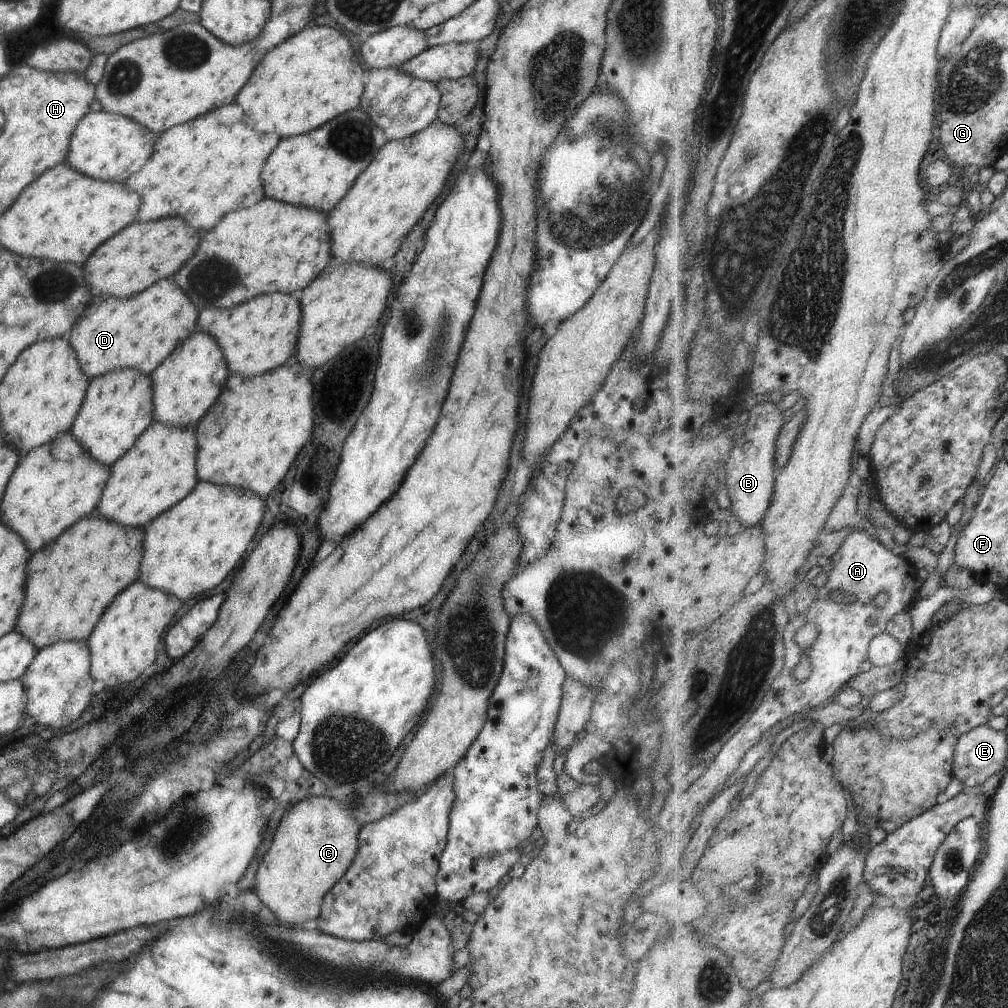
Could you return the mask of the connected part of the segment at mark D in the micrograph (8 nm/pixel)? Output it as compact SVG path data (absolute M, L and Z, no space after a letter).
M171 280L151 284L127 298L95 296L71 328L69 344L77 354L79 366L87 378L99 376L113 368L133 368L151 374L185 337L193 332L197 308Z

